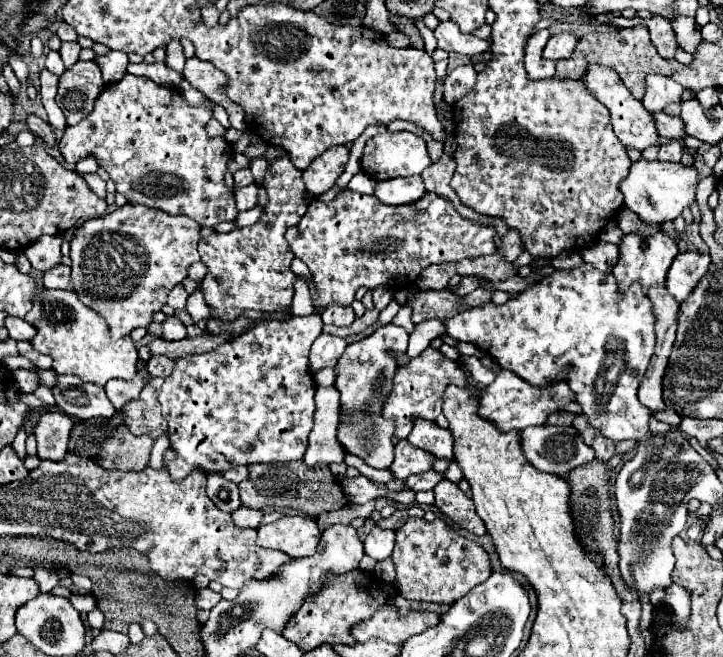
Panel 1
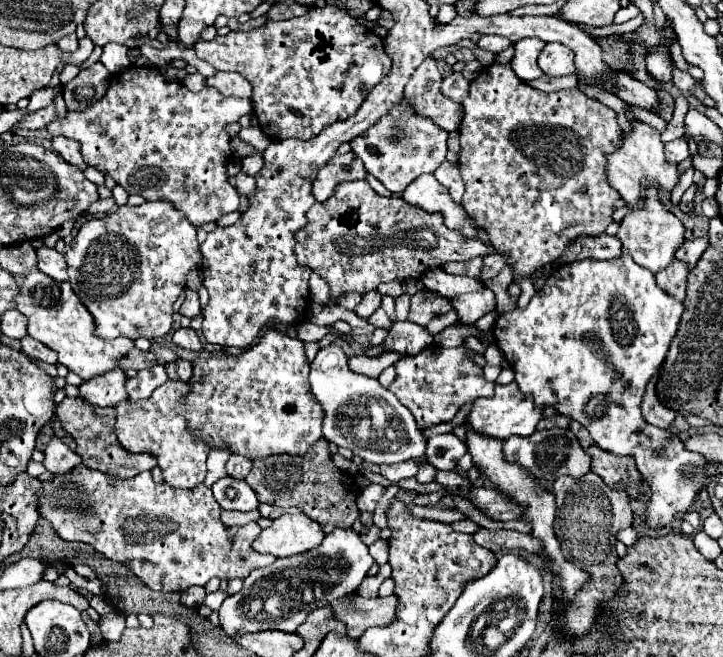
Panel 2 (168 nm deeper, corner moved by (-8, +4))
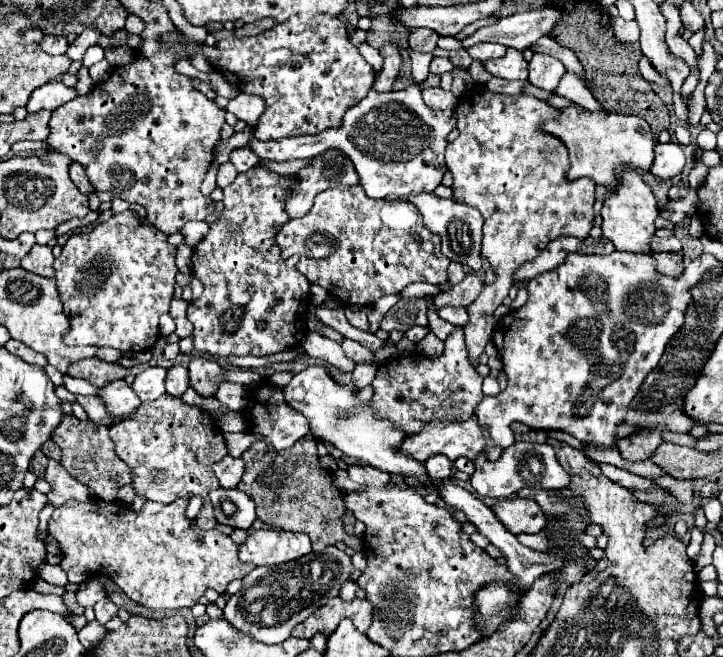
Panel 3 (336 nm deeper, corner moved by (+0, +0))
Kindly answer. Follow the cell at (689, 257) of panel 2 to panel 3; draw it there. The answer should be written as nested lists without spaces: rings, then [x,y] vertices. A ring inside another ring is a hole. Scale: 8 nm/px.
[[[672,235],[668,239],[660,239],[660,237],[652,237],[654,241],[650,243],[652,249],[660,249],[660,251],[682,251],[682,243]]]

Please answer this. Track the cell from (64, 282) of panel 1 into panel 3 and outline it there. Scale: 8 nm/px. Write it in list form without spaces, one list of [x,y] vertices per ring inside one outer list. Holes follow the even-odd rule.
[[[34,245],[30,253],[22,259],[22,269],[32,271],[42,277],[54,277],[54,255],[48,245]]]

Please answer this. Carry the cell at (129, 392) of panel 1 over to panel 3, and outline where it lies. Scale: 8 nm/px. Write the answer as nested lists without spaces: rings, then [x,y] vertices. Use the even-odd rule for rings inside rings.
[[[164,367],[144,369],[142,373],[136,375],[136,379],[132,383],[132,389],[134,389],[134,393],[138,395],[138,399],[142,403],[154,401],[162,393],[166,393],[166,389],[164,389],[164,377],[166,377],[166,369]]]

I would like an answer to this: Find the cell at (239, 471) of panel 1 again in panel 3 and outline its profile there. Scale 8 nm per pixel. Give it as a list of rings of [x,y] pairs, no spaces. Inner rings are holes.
[[[230,455],[220,459],[212,467],[214,467],[214,473],[216,473],[218,481],[220,481],[220,487],[224,487],[224,489],[234,489],[240,483],[242,473],[244,473],[244,461],[234,459]]]

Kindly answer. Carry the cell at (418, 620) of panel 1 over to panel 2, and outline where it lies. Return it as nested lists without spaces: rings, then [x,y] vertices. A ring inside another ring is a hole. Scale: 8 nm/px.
[[[354,595],[352,605],[348,603],[348,599],[338,599],[330,603],[336,619],[346,625],[346,631],[352,637],[360,637],[368,627],[374,625],[378,627],[390,625],[390,621],[394,621],[396,605],[398,605],[396,595],[374,597],[374,599]]]

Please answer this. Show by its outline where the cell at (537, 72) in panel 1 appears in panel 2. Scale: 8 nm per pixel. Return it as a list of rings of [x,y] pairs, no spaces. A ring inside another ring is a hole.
[[[526,37],[526,39],[520,39],[518,43],[514,43],[514,57],[512,57],[510,65],[512,65],[512,71],[522,81],[532,81],[542,75],[542,71],[536,65],[536,59],[544,45],[546,45],[544,41],[538,41],[534,37]]]

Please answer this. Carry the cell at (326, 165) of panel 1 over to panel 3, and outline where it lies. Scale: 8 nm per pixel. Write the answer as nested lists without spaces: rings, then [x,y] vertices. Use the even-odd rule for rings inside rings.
[[[326,151],[314,157],[314,163],[302,169],[296,175],[296,183],[292,187],[290,197],[286,199],[286,213],[294,217],[302,217],[312,209],[314,197],[334,185],[358,185],[358,173],[350,159],[346,159],[340,151]]]

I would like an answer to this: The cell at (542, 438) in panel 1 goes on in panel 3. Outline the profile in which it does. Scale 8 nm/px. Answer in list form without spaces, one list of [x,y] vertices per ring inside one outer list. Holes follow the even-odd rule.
[[[514,443],[508,449],[502,451],[500,459],[488,461],[486,453],[480,453],[480,457],[474,461],[474,475],[470,479],[474,491],[484,497],[512,497],[522,487],[532,489],[564,489],[570,485],[570,473],[558,465],[558,459],[554,457],[554,447],[548,443]]]

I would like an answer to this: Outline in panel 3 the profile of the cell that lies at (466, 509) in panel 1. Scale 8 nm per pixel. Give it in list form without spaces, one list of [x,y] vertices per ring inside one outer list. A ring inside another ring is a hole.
[[[512,497],[492,505],[496,517],[506,525],[510,533],[538,533],[544,523],[544,513],[532,499]]]

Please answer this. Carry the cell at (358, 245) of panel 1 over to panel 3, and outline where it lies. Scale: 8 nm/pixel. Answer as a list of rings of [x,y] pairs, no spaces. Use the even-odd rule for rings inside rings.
[[[336,185],[334,189],[326,189],[316,195],[314,207],[300,219],[290,219],[276,237],[278,247],[282,249],[282,257],[298,255],[300,261],[296,269],[308,275],[310,283],[320,285],[328,291],[330,297],[340,301],[342,305],[372,305],[376,299],[388,293],[400,293],[406,285],[414,281],[426,283],[446,283],[448,281],[448,265],[450,259],[440,251],[440,237],[430,233],[422,225],[422,217],[418,209],[404,201],[382,201],[370,199],[364,195],[362,185]]]

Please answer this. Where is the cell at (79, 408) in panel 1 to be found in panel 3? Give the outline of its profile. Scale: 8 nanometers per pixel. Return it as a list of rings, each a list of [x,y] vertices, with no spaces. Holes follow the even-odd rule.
[[[122,379],[110,381],[110,385],[104,385],[104,389],[98,389],[98,395],[104,407],[108,409],[108,413],[114,417],[128,415],[140,405],[140,399],[132,391],[132,387]]]

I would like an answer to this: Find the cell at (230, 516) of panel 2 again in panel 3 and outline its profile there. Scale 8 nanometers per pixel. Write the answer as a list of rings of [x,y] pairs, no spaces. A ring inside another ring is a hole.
[[[172,365],[168,369],[166,375],[166,391],[162,397],[158,397],[156,401],[150,403],[142,403],[128,419],[112,423],[110,425],[110,439],[116,445],[116,453],[122,461],[126,461],[132,469],[134,469],[134,481],[132,487],[136,489],[136,493],[144,495],[150,501],[158,501],[158,503],[172,503],[176,497],[192,497],[192,495],[200,495],[206,499],[204,509],[198,513],[196,523],[200,529],[214,529],[218,525],[216,517],[214,517],[214,509],[210,505],[208,499],[208,491],[220,487],[218,479],[214,477],[212,465],[216,461],[220,461],[228,451],[226,451],[226,443],[224,443],[224,433],[220,431],[218,423],[214,421],[214,417],[198,405],[188,405],[182,401],[182,397],[174,397],[174,395],[182,395],[188,389],[188,373],[184,365]]]

